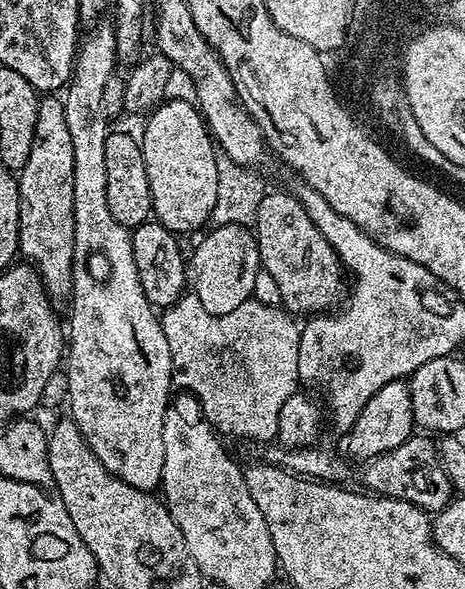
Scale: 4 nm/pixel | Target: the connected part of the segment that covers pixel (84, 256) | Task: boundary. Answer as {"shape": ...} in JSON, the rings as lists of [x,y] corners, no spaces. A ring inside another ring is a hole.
{"shape":[[[103,19],[90,26],[82,34],[81,40],[75,51],[75,68],[71,70],[71,80],[65,86],[65,92],[61,100],[65,107],[65,123],[69,126],[69,136],[73,142],[73,219],[75,220],[75,246],[73,247],[73,279],[71,280],[71,329],[69,325],[69,348],[65,353],[65,373],[67,369],[67,393],[71,396],[70,420],[77,423],[85,443],[101,459],[101,463],[117,479],[129,483],[129,487],[137,487],[148,491],[155,491],[160,488],[163,479],[163,468],[165,467],[165,443],[161,440],[161,427],[165,419],[167,402],[173,393],[173,382],[171,380],[171,356],[169,355],[169,343],[165,340],[162,320],[157,316],[156,310],[149,303],[145,291],[141,291],[141,279],[137,275],[137,263],[133,259],[133,247],[131,246],[131,235],[128,229],[109,211],[109,195],[105,195],[105,139],[109,132],[109,119],[101,107],[101,95],[105,92],[105,83],[111,77],[116,76],[117,58],[115,55],[115,26],[110,20]]]}

